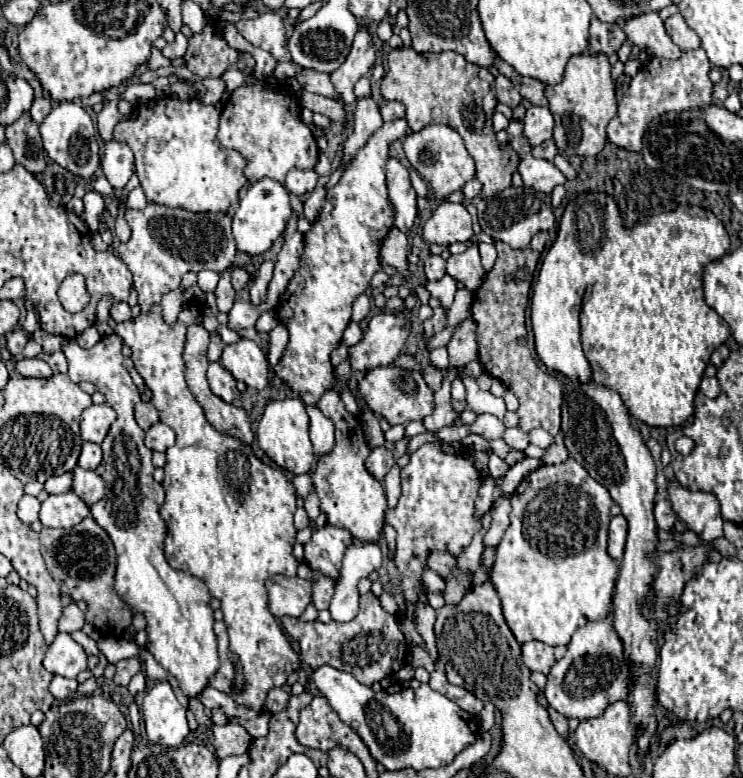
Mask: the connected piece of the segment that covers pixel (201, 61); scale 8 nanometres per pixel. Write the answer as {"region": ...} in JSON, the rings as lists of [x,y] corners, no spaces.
{"region":[[[208,20],[204,30],[198,36],[190,38],[190,46],[186,52],[186,66],[200,78],[216,78],[224,74],[236,60],[238,50],[230,48],[224,38],[218,36],[214,22]]]}

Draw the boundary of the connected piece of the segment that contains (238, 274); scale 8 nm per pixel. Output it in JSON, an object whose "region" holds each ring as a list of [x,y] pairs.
{"region":[[[232,268],[232,286],[236,292],[240,292],[250,282],[250,274],[244,268]]]}

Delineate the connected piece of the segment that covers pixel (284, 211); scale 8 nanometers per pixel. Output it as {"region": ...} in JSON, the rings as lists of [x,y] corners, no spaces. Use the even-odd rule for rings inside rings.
{"region":[[[270,178],[258,180],[256,184],[248,186],[248,190],[242,194],[240,206],[232,216],[232,234],[236,240],[236,248],[252,256],[264,254],[266,250],[270,250],[276,238],[282,236],[290,216],[292,216],[292,208],[290,208],[288,190],[280,182],[274,182]]]}

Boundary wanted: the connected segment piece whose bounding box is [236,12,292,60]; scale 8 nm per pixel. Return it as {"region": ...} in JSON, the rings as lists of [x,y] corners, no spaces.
{"region":[[[264,12],[252,20],[238,20],[236,30],[254,46],[268,50],[276,60],[290,60],[286,30],[278,12]]]}

